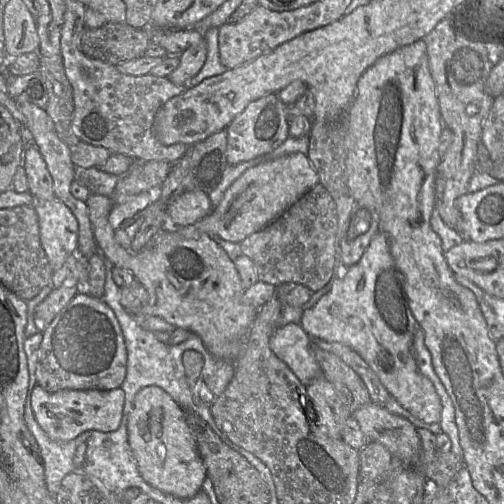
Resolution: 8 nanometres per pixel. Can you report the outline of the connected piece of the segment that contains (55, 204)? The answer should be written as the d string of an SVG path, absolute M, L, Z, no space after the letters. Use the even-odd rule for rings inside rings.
M34 199L39 220L40 242L53 271L60 269L67 257L77 254L79 225L72 211L59 199Z

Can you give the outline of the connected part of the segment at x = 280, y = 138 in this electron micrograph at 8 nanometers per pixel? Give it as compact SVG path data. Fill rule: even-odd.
M273 93L251 102L245 110L237 115L226 127L227 131L227 162L237 165L253 160L274 151L289 137L287 109L278 95Z

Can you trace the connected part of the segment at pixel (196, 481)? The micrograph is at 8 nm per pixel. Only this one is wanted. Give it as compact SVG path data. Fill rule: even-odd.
M155 385L146 386L136 394L128 414L127 433L139 473L149 485L181 499L190 499L202 489L206 467L193 432L186 422L185 410L162 388Z

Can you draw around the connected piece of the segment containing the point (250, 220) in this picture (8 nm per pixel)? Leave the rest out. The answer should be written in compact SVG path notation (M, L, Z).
M292 153L282 156L273 161L259 164L247 169L225 191L224 196L217 208L199 222L193 225L177 227L172 232L178 233L185 239L198 239L201 235L217 235L220 238L241 243L249 235L262 230L278 219L290 206L297 202L304 194L319 183L319 176L308 157L302 153Z

